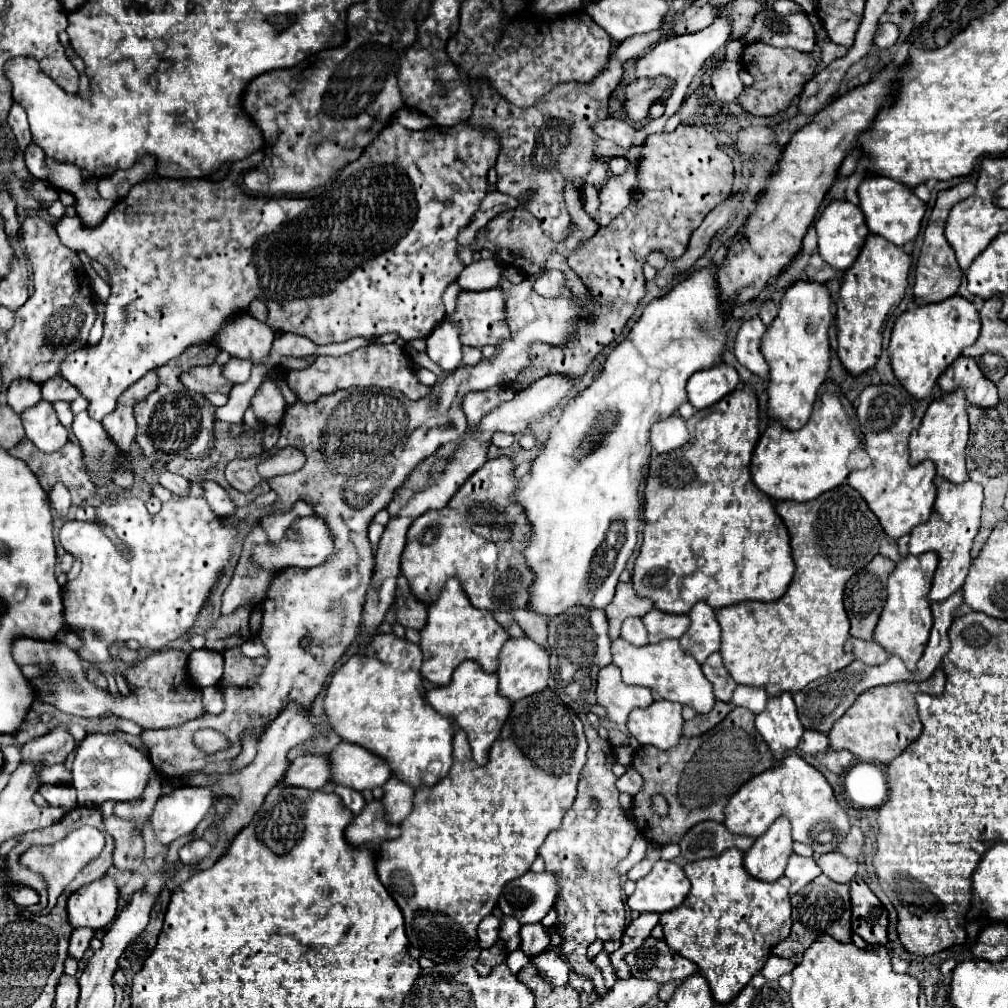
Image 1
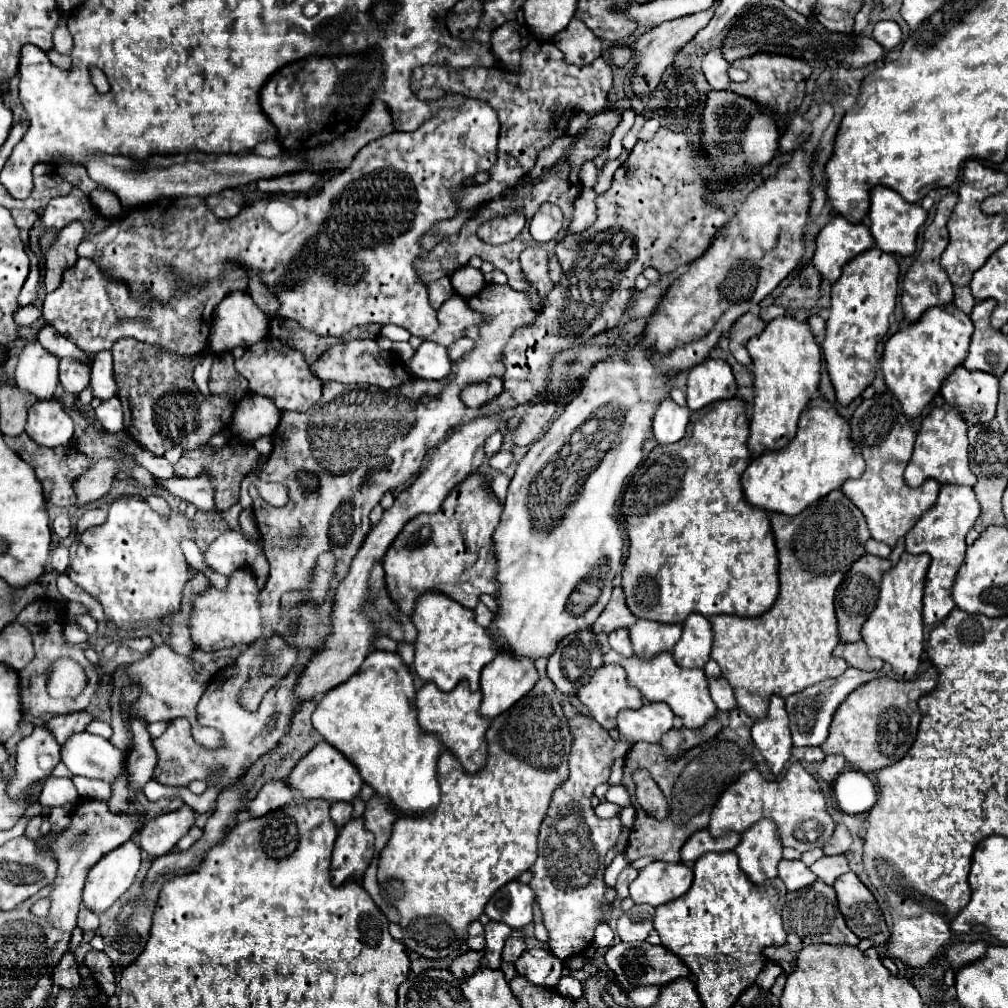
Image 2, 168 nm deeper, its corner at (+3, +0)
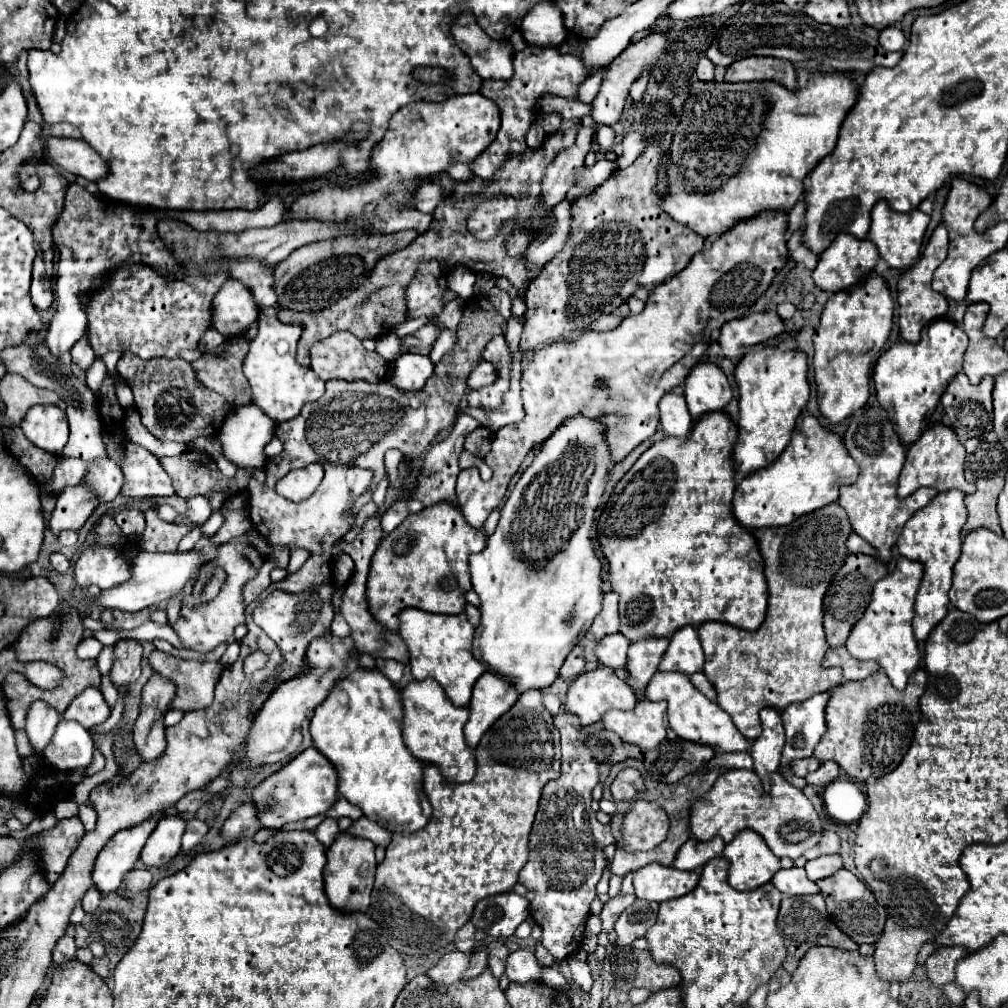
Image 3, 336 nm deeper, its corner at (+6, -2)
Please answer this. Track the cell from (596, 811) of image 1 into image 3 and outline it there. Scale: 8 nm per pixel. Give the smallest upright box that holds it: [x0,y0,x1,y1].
[519,713,615,961]

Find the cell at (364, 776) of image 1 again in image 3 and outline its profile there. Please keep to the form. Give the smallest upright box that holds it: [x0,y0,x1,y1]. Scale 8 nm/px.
[253,747,339,829]

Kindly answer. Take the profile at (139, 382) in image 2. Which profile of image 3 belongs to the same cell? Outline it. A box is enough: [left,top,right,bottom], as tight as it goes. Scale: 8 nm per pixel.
[117,353,231,443]

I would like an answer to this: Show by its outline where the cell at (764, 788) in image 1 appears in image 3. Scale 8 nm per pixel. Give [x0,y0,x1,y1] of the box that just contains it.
[691,769,823,857]

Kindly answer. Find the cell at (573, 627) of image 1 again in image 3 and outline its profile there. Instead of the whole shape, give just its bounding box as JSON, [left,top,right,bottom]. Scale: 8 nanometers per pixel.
[559,645,585,681]

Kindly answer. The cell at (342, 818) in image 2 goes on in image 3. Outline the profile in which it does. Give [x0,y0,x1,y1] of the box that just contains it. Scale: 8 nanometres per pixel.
[315,817,339,847]

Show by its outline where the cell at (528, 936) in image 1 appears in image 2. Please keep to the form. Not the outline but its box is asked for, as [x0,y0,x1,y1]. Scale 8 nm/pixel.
[502,933,526,963]

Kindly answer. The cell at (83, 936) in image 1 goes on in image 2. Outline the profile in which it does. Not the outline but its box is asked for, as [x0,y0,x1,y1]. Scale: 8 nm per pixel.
[78,907,98,931]

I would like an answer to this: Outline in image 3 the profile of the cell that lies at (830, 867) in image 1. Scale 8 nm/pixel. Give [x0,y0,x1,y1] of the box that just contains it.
[805,855,843,881]

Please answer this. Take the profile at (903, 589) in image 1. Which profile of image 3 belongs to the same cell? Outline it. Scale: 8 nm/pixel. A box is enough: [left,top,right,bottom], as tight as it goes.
[845,557,923,691]

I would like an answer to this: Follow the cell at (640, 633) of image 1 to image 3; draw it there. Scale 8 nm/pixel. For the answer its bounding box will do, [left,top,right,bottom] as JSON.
[595,633,629,669]

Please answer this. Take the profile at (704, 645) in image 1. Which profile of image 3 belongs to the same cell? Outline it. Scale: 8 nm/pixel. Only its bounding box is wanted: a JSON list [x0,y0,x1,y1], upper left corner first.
[659,625,705,675]

